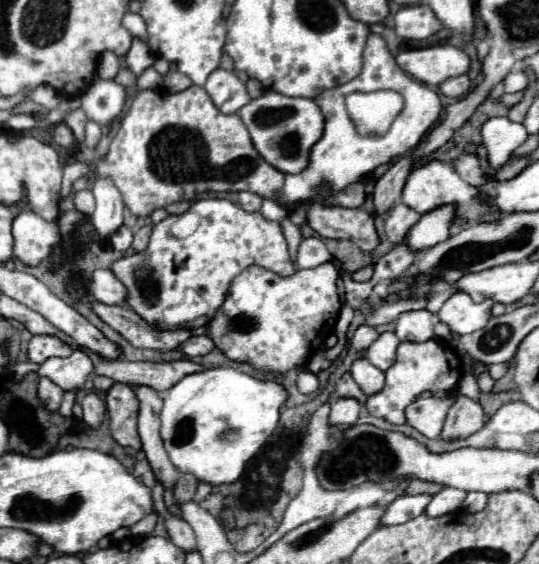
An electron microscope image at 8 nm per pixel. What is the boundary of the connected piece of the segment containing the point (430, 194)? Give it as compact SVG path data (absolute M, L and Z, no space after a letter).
M432 159L420 165L418 169L412 169L404 185L404 191L402 191L402 203L406 203L418 213L426 213L426 209L434 209L434 205L442 205L442 201L458 201L458 213L462 213L462 221L458 221L458 225L468 223L468 221L484 221L484 217L488 215L500 217L500 213L486 213L486 205L478 201L476 187L464 183L450 163Z

